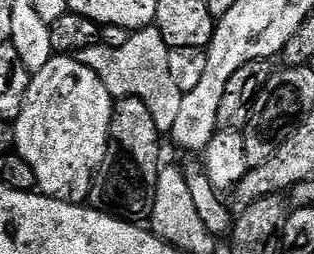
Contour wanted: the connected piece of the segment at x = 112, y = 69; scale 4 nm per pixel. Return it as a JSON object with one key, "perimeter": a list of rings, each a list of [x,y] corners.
{"perimeter":[[[156,26],[137,29],[120,48],[99,44],[77,53],[76,58],[88,66],[104,82],[105,88],[115,99],[140,98],[152,113],[152,120],[160,134],[168,134],[176,124],[184,93],[172,79],[169,69],[170,49]]]}

